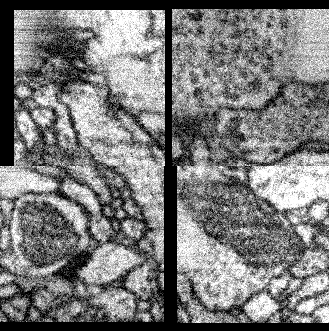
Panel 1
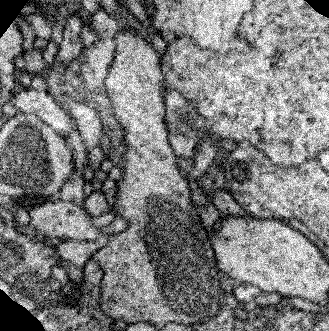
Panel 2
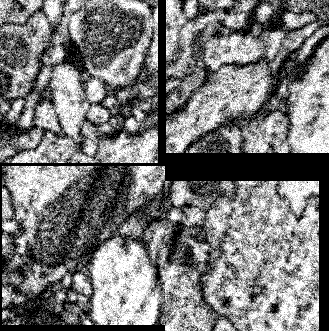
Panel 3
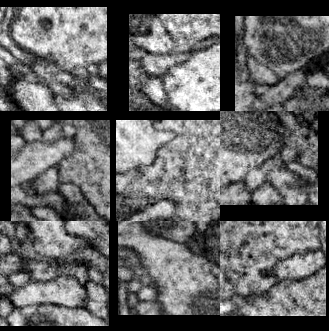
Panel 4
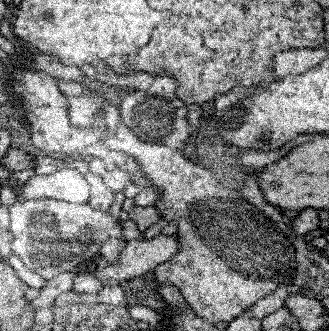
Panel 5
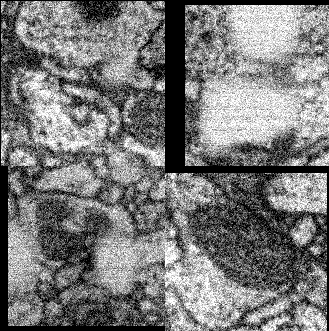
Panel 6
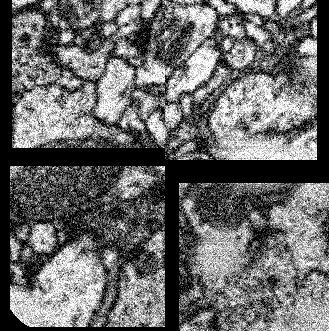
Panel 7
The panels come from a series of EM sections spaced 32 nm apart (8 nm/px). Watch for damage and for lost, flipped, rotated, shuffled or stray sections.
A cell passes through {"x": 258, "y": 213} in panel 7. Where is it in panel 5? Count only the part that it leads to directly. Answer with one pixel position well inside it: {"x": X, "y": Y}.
{"x": 138, "y": 81}

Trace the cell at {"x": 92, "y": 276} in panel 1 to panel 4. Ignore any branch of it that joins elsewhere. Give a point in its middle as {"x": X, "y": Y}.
{"x": 29, "y": 162}

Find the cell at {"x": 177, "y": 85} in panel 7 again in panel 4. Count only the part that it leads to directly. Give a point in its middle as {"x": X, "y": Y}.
{"x": 63, "y": 291}

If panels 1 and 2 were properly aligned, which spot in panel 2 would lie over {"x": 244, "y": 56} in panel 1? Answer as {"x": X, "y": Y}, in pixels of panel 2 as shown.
{"x": 292, "y": 113}

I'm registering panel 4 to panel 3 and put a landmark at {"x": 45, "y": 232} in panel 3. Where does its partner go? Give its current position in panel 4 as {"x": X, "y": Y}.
{"x": 251, "y": 141}

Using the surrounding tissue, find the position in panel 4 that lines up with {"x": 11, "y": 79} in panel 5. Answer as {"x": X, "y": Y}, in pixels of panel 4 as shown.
{"x": 8, "y": 85}

